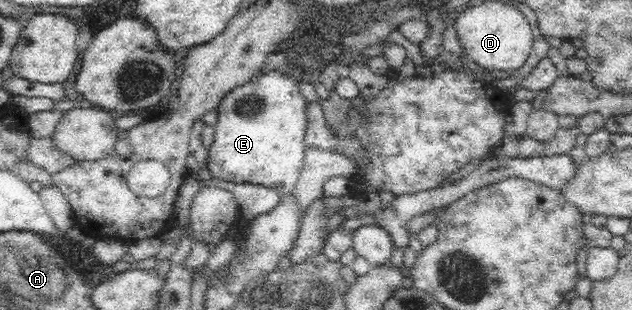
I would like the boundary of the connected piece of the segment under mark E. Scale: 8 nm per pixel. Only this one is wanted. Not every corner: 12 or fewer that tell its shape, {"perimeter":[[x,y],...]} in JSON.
{"perimeter":[[276,70],[230,90],[212,177],[291,194],[307,103]]}

